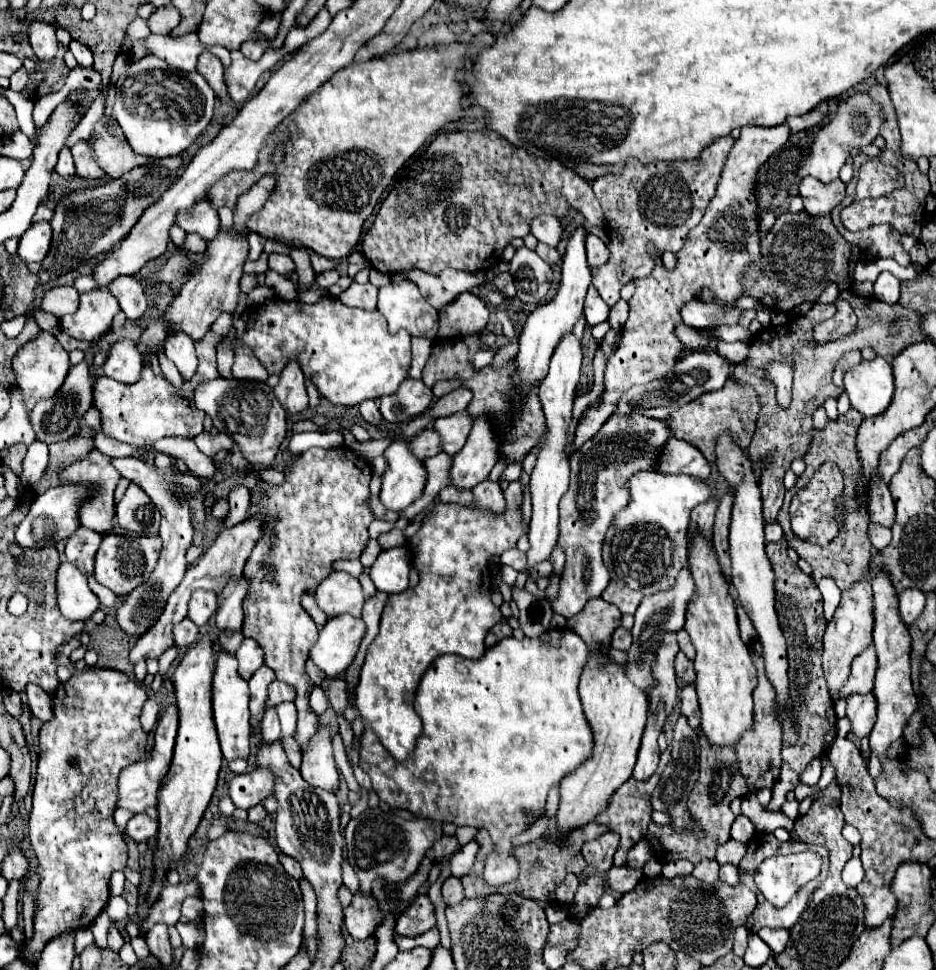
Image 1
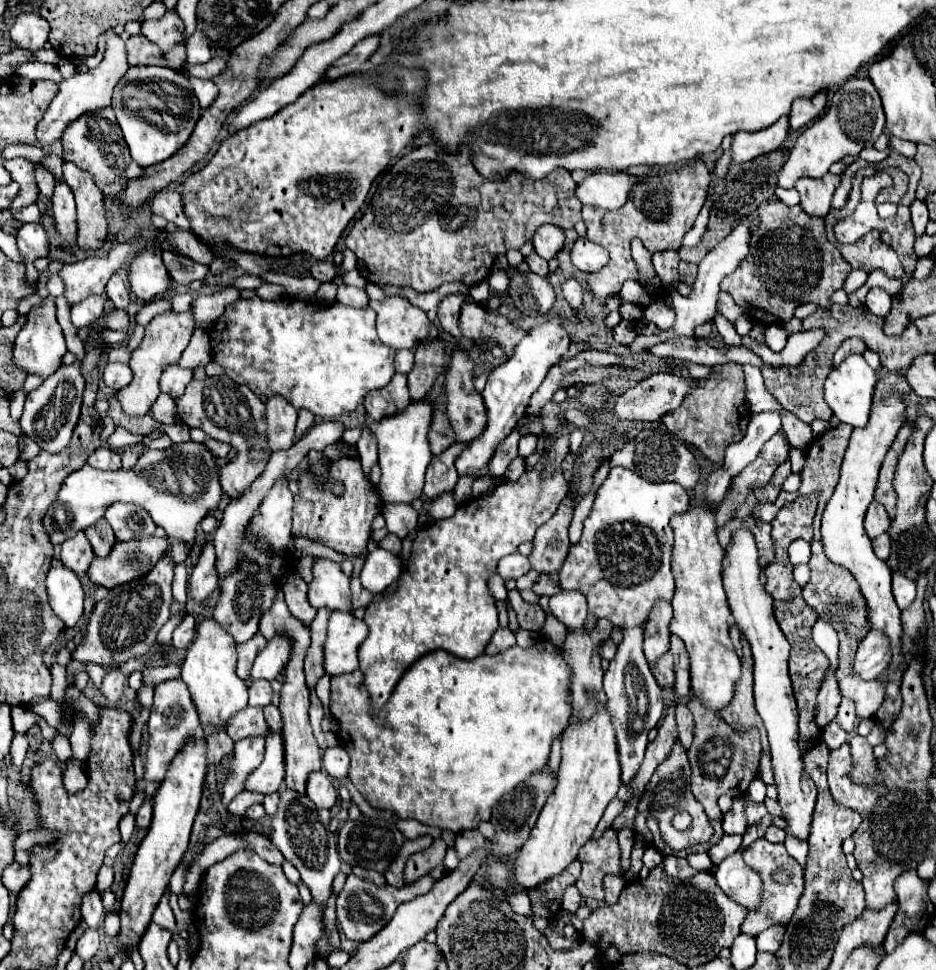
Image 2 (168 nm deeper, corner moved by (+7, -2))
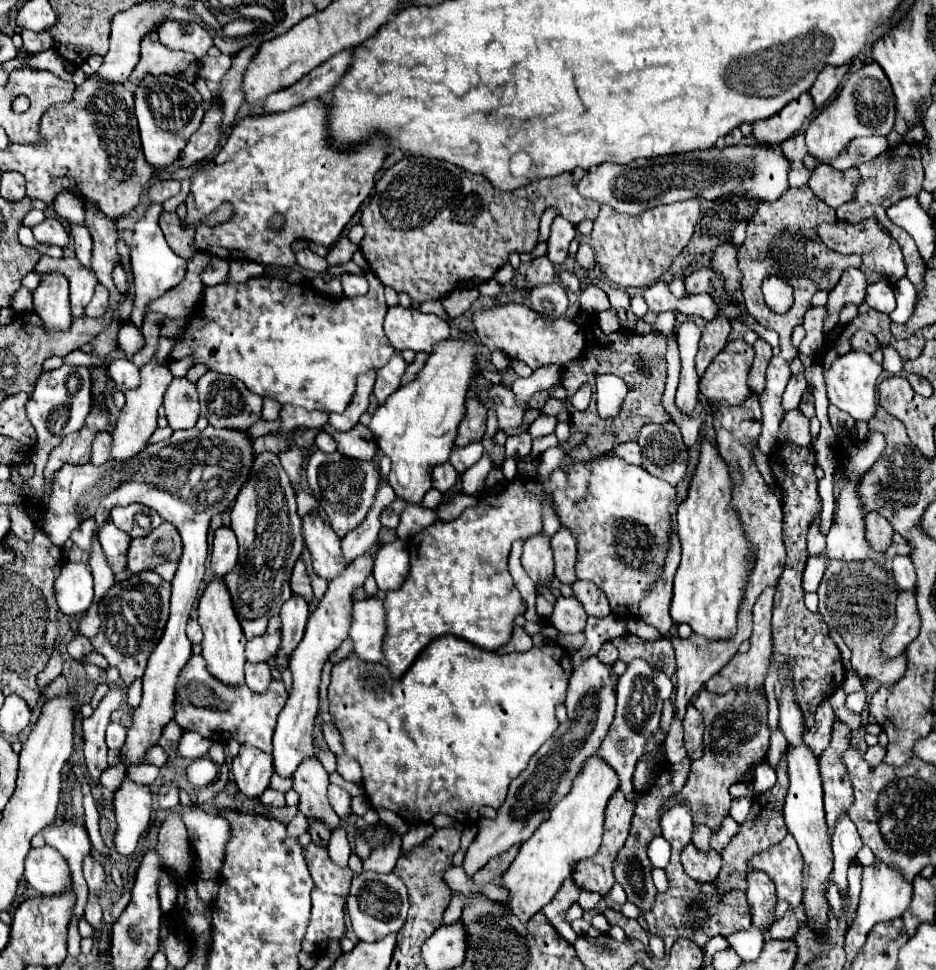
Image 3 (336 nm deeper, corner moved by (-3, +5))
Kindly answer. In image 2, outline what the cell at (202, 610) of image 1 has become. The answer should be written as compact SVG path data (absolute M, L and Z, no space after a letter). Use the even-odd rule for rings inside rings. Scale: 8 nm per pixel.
M206 543L198 559L198 565L194 567L188 581L188 593L196 603L204 603L204 599L218 587L218 577L214 577L214 561L216 561L214 545Z

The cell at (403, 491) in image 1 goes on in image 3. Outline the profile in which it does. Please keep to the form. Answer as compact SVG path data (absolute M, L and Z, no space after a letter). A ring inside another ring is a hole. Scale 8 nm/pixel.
M468 334L446 338L432 346L428 362L416 378L400 386L374 414L370 430L378 448L392 460L388 484L394 494L410 504L420 504L432 488L430 474L434 466L444 464L454 448L460 420L466 414L466 392L476 374L478 350ZM382 438L382 440L380 440ZM386 444L386 448L382 446Z

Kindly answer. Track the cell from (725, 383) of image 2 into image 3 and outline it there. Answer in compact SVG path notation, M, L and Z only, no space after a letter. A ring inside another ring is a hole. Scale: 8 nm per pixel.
M742 338L728 342L704 372L700 392L708 400L728 400L732 406L744 402L744 398L750 394L746 380L752 360L754 348L750 344L746 344Z

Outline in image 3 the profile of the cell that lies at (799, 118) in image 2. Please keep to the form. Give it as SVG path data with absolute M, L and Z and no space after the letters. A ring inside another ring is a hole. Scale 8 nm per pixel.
M826 66L818 74L818 78L816 78L816 82L810 90L816 106L824 106L834 96L834 92L838 90L846 72L848 72L848 66L838 66L838 68L836 66Z

